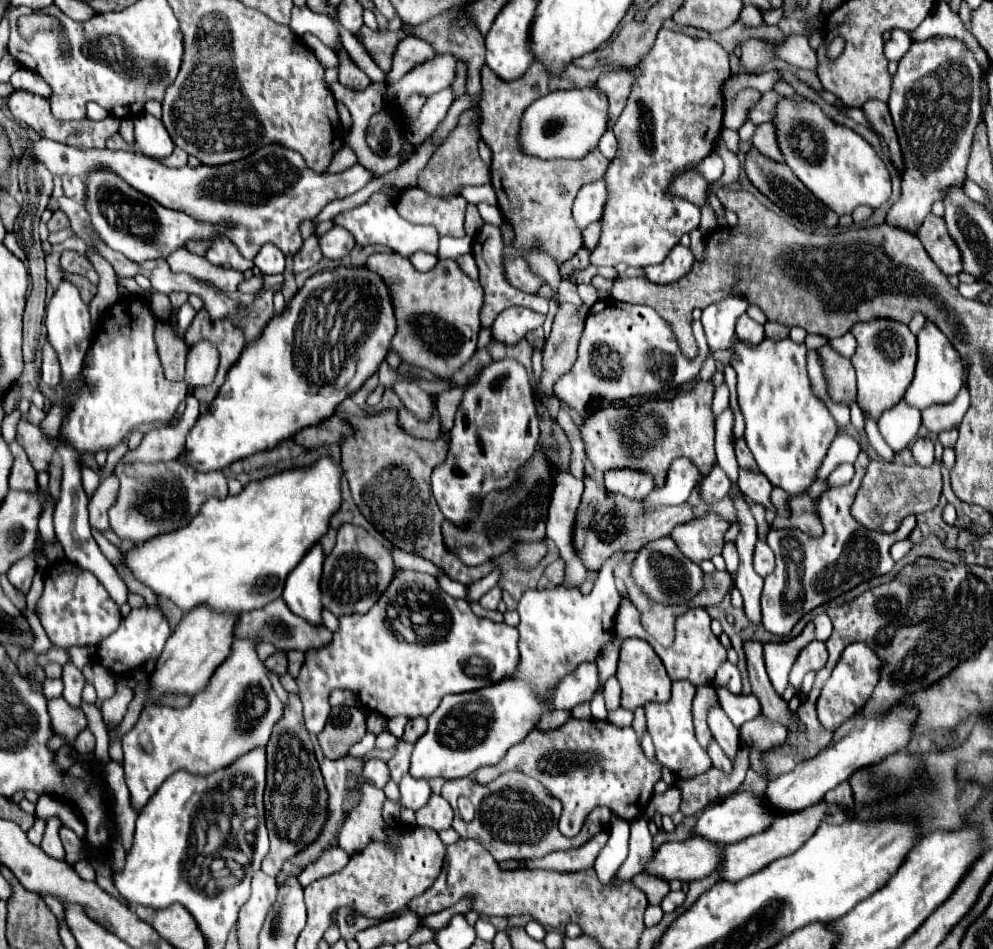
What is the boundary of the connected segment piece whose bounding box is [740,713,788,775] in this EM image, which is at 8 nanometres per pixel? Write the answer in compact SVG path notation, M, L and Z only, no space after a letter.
M764 713L758 715L752 721L746 721L740 727L742 747L748 747L750 763L752 763L756 773L762 775L762 771L764 771L764 767L762 767L762 753L768 751L770 747L782 745L786 741L786 733L788 733L788 729L782 723L768 719Z

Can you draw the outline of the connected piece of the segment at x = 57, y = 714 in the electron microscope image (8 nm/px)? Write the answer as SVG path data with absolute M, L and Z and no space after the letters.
M64 697L48 701L48 711L52 717L52 727L56 735L64 735L72 745L76 735L88 727L88 719L78 707L70 707Z

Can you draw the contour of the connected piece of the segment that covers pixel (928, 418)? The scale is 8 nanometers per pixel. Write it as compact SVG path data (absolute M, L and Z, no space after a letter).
M961 358L963 365L963 385L958 393L958 397L952 401L952 405L934 405L922 411L922 425L932 433L938 435L940 431L952 429L958 425L970 406L970 395L967 387L969 362L966 358Z

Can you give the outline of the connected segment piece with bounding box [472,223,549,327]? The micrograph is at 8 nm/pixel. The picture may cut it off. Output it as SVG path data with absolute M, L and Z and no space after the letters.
M484 225L482 231L478 233L478 237L474 239L472 245L472 255L476 259L476 265L480 269L480 285L484 289L484 305L480 309L480 323L482 327L492 327L494 319L508 307L520 305L520 307L528 307L532 311L538 311L542 315L546 315L549 310L549 304L546 298L538 295L528 295L528 293L520 293L520 289L512 289L512 285L508 285L508 281L504 281L504 273L502 273L502 233L496 225Z

